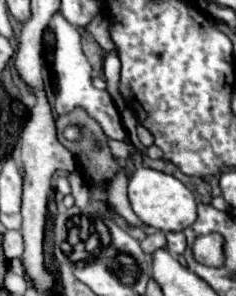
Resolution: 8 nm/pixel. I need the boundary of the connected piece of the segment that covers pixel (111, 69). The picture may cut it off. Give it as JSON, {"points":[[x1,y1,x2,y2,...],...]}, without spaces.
{"points":[[111,52,109,56,105,56,105,64,103,64,103,70,105,70,105,78,107,78,107,92,111,94,115,106,119,110,125,108,125,100,121,98,117,86,119,86,119,70,121,70,121,64,119,64,119,58,115,52]]}

